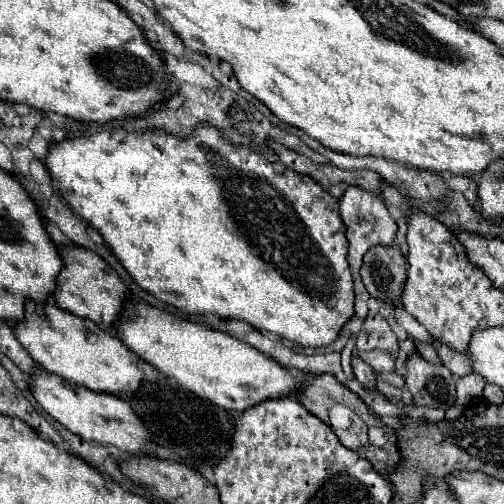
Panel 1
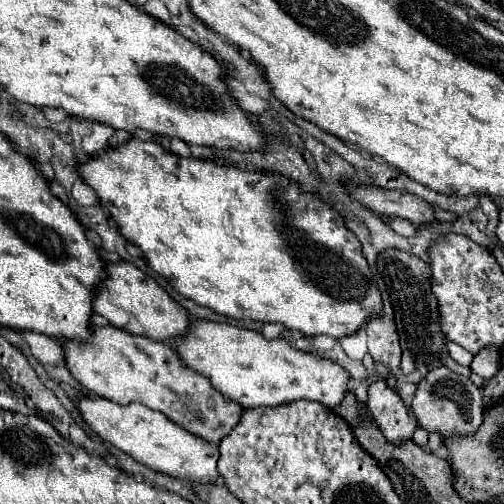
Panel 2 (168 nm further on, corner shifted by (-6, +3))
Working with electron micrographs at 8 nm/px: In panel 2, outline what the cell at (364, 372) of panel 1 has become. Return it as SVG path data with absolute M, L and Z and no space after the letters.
M385 381L371 383L367 407L389 443L401 445L413 437L417 429L417 419L405 407L403 399Z

